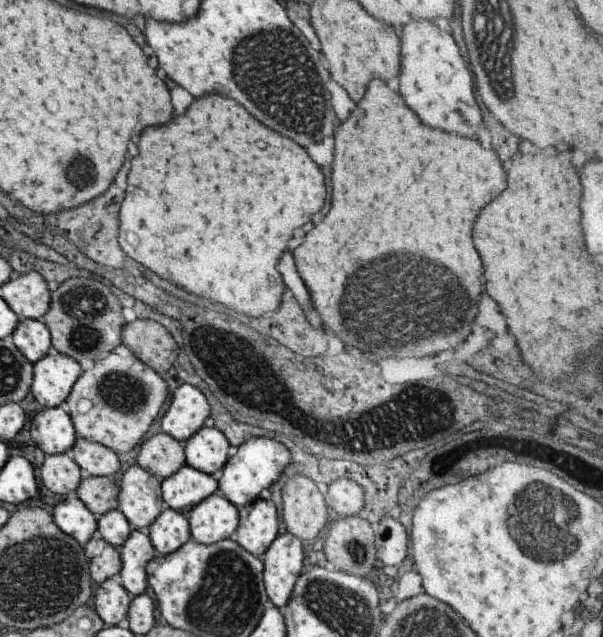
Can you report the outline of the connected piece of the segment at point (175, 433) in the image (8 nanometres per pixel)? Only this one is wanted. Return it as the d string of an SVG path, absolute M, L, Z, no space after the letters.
M190 383L175 390L172 404L162 418L162 430L176 440L188 440L209 424L211 406L204 394Z

